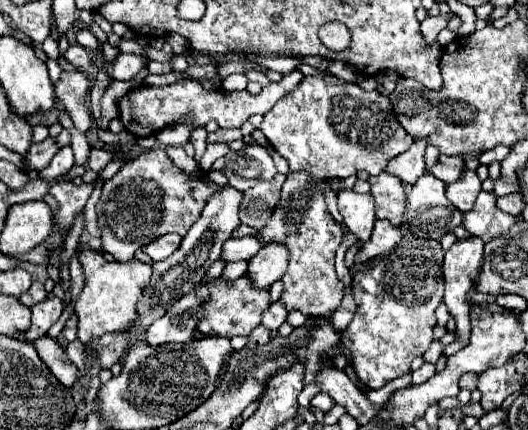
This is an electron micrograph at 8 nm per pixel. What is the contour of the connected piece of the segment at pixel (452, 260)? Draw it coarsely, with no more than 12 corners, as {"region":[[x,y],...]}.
{"region":[[481,238],[457,240],[445,254],[445,304],[455,318],[457,353],[471,334],[467,290],[479,274]]}

